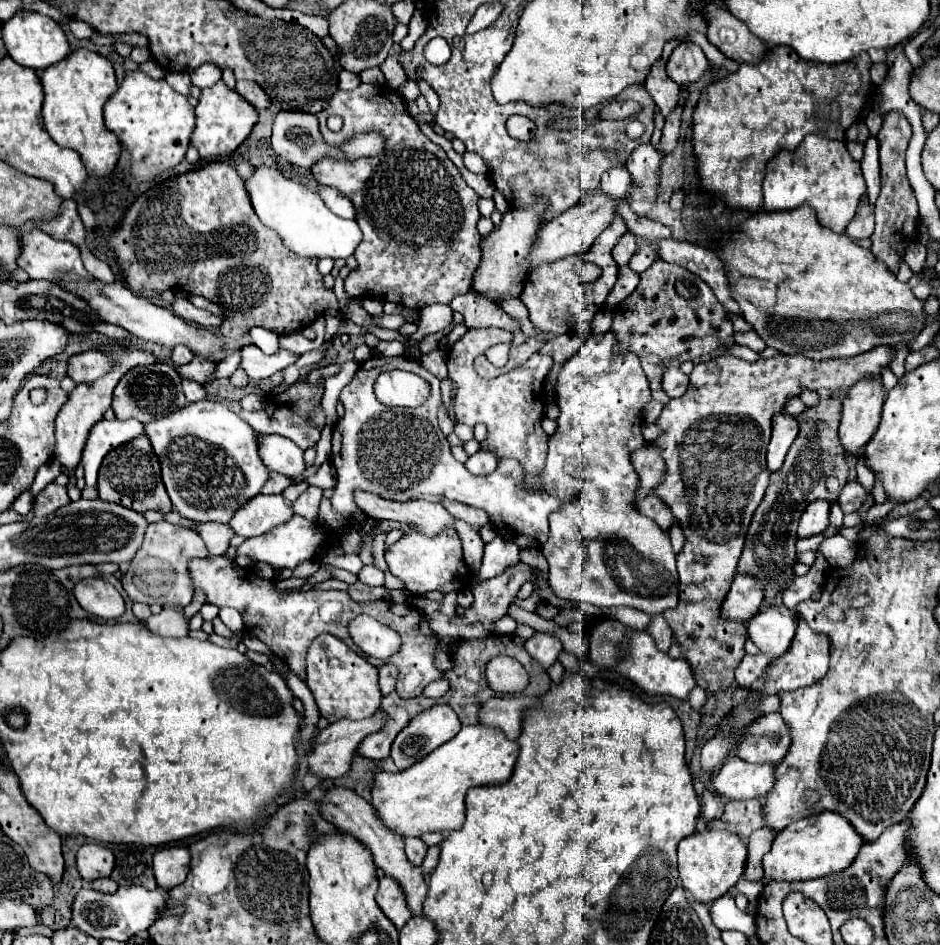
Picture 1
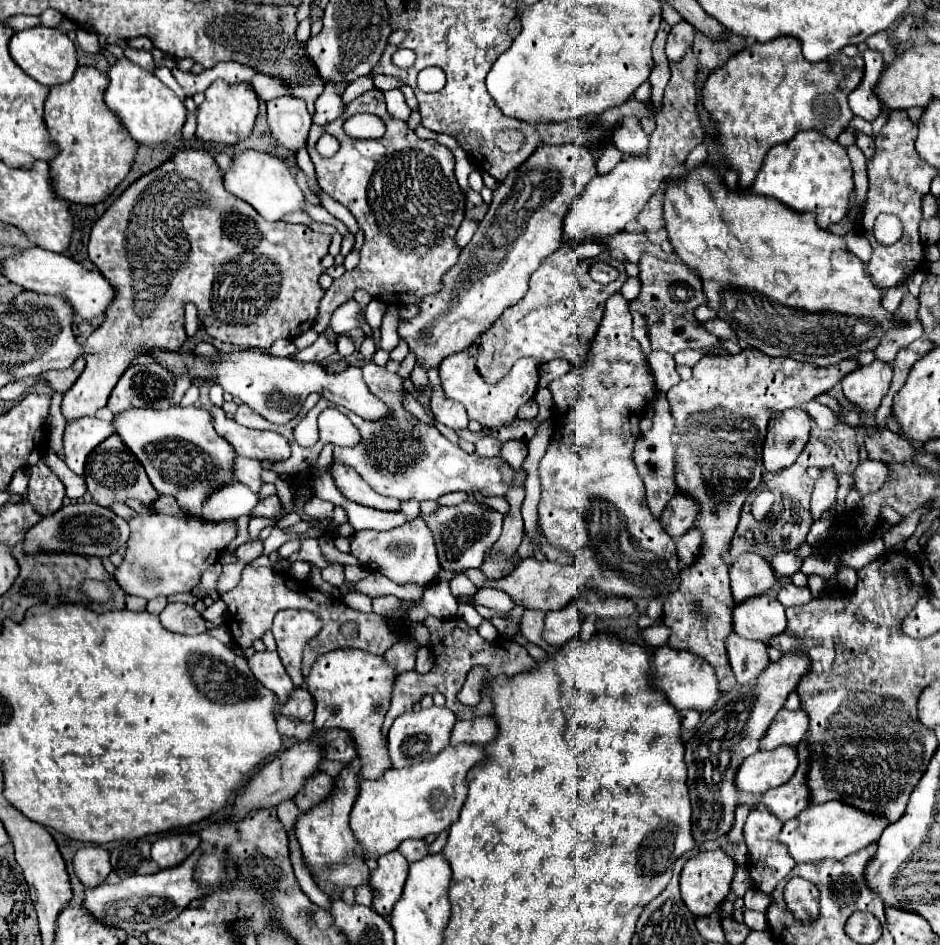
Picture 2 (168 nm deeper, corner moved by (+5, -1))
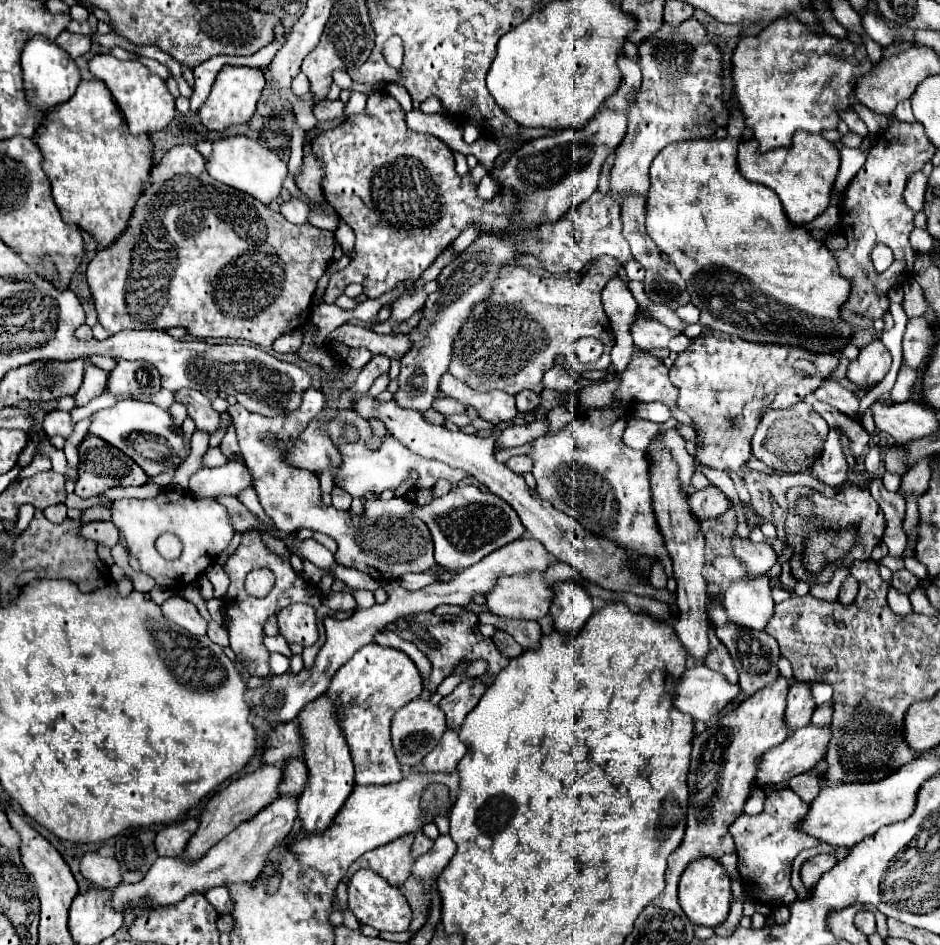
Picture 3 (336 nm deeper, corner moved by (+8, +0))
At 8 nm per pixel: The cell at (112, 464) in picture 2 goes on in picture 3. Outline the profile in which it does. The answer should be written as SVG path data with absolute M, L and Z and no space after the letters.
M88 434L78 446L78 454L80 454L80 478L76 482L74 494L78 494L80 498L102 496L108 488L114 486L144 486L148 482L148 476L140 466L136 466L132 458L128 458L126 454L122 454L122 450L110 446L98 436Z

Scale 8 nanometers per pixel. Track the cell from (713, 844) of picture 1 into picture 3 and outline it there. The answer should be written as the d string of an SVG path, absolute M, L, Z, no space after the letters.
M698 858L696 862L690 862L678 884L678 900L692 924L710 928L722 924L728 916L728 908L732 902L730 876L726 874L726 868L720 862L714 862L714 858Z

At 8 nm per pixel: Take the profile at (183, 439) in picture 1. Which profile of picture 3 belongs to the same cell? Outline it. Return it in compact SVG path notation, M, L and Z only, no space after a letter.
M120 400L116 406L96 412L88 432L128 454L150 478L180 466L190 454L190 444L184 442L182 428L174 426L172 416L166 410L150 402Z

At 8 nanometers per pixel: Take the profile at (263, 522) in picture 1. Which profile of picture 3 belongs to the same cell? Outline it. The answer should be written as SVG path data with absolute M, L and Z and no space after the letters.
M234 460L222 468L204 466L190 478L190 492L196 498L238 496L248 486L252 486L252 476L248 468Z

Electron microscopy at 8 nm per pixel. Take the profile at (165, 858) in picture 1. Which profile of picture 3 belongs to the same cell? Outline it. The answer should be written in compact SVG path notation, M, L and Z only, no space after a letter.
M192 818L162 828L154 838L156 852L160 856L180 856L186 844L190 842L190 838L196 834L196 830L198 830L198 822Z

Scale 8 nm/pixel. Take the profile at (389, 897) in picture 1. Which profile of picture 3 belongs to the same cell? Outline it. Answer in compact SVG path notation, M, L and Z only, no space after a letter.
M402 836L386 846L366 852L360 860L352 864L352 868L348 870L343 880L348 885L356 870L370 868L376 874L380 874L386 882L390 882L390 886L402 888L414 864L414 858L410 856L410 846L412 846L412 836Z

